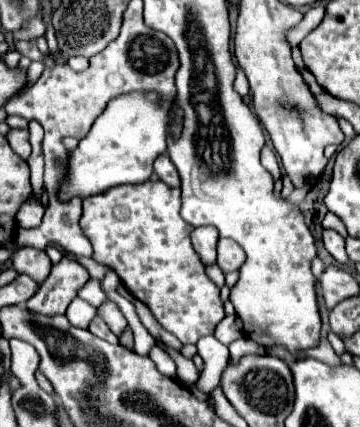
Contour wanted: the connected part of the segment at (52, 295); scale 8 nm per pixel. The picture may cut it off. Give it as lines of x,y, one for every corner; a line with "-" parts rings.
67,254
61,258
61,262
53,264
51,274
47,280
39,286
39,290
25,302
27,308
39,314
65,314
69,302
77,296
77,290
89,280
89,272
69,258

